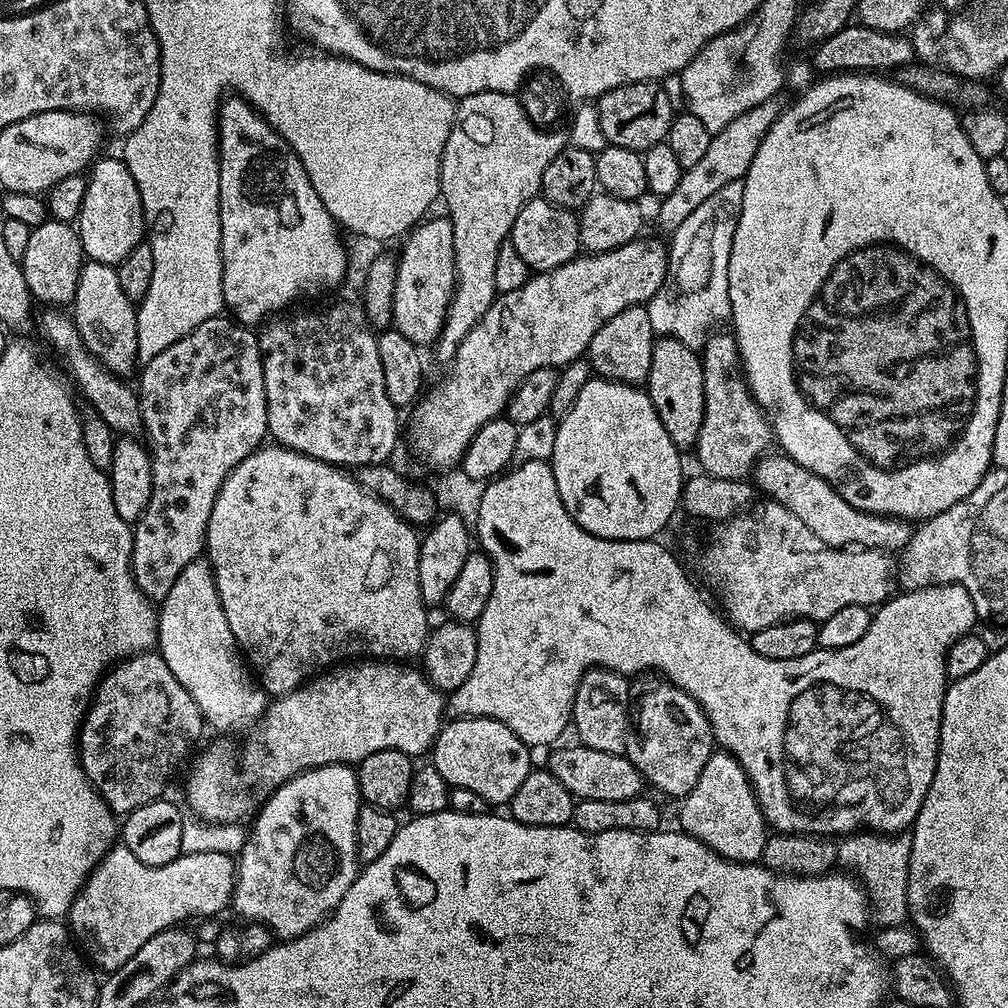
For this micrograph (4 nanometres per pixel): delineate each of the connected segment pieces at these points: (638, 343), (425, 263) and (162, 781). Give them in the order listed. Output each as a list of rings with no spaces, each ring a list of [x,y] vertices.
[[[633,306],[614,314],[590,342],[586,359],[592,365],[593,373],[606,380],[616,380],[620,384],[640,386],[650,374],[650,358],[654,354],[657,335],[650,326],[650,314],[647,307]]]
[[[433,215],[416,225],[411,232],[407,233],[403,241],[404,249],[396,260],[396,285],[394,286],[394,302],[392,303],[392,324],[410,342],[417,346],[435,345],[437,338],[440,337],[442,326],[446,322],[448,307],[452,301],[452,293],[456,290],[456,262],[454,260],[454,230],[452,222],[447,215]]]
[[[159,651],[137,652],[135,656],[113,664],[97,684],[92,703],[80,721],[80,765],[88,781],[96,787],[96,793],[108,804],[109,810],[127,814],[138,806],[146,806],[146,802],[161,799],[167,793],[164,791],[172,775],[188,755],[193,755],[192,747],[199,742],[203,732],[206,732],[206,725],[204,716],[198,710],[198,702],[186,694],[186,686],[174,678],[174,673],[170,666],[166,666]]]

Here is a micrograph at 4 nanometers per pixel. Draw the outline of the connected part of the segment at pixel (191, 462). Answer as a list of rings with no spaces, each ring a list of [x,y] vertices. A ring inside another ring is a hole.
[[[221,314],[214,318],[206,318],[202,326],[194,326],[190,334],[178,338],[174,346],[166,346],[162,354],[147,361],[143,365],[144,373],[140,376],[140,392],[138,388],[138,399],[140,402],[140,418],[143,429],[147,432],[147,443],[150,445],[150,455],[153,462],[152,470],[152,493],[150,502],[146,502],[146,510],[140,515],[140,519],[135,521],[132,528],[132,577],[136,579],[136,584],[148,595],[149,600],[159,602],[170,594],[170,586],[174,586],[182,570],[190,566],[190,562],[201,559],[206,548],[206,537],[208,534],[208,523],[210,522],[210,510],[214,510],[216,496],[220,493],[220,487],[224,485],[224,480],[229,472],[255,452],[257,448],[265,443],[268,436],[268,423],[266,422],[266,386],[264,385],[264,356],[260,353],[260,341],[257,333],[249,325],[241,324],[235,318],[229,318]]]

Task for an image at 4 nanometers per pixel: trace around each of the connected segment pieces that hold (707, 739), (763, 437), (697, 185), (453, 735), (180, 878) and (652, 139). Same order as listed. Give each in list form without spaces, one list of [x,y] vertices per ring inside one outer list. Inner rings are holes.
[[[640,674],[631,681],[630,691],[632,702],[630,705],[630,727],[626,738],[626,750],[624,755],[637,768],[649,785],[652,784],[660,792],[668,796],[683,798],[698,786],[698,778],[702,778],[702,770],[706,770],[706,762],[714,751],[712,739],[712,727],[704,713],[704,707],[692,697],[686,694],[677,684],[664,679],[659,674]]]
[[[720,330],[702,349],[704,369],[704,417],[702,430],[694,445],[699,471],[714,478],[743,480],[753,475],[756,463],[773,447],[772,425],[748,389],[748,380],[740,363],[735,335]]]
[[[776,98],[767,100],[734,118],[730,126],[713,135],[710,146],[706,146],[705,156],[694,166],[681,171],[678,186],[659,201],[660,224],[665,233],[675,232],[686,218],[690,218],[690,214],[694,214],[694,210],[698,210],[698,206],[702,206],[702,202],[706,202],[706,198],[710,198],[710,194],[718,194],[726,182],[743,180],[750,170],[750,162],[754,162],[754,154],[758,154],[758,146],[762,146],[762,138],[766,138],[770,126],[780,117],[782,104],[778,101]]]
[[[462,716],[449,719],[441,727],[439,734],[436,735],[436,742],[430,749],[430,762],[452,788],[474,790],[474,794],[486,798],[492,806],[507,805],[514,798],[518,786],[522,786],[528,773],[533,771],[532,756],[528,752],[531,752],[529,745],[524,744],[522,738],[518,738],[518,734],[510,730],[510,726],[481,716]]]
[[[114,846],[96,863],[96,869],[81,886],[66,920],[83,955],[97,969],[105,968],[108,974],[116,972],[160,931],[183,925],[187,916],[212,918],[220,914],[216,912],[227,909],[236,885],[236,866],[237,861],[229,854],[190,853],[181,854],[174,862],[166,862],[166,866],[146,866],[146,862],[138,862],[128,848]]]
[[[643,80],[618,86],[598,97],[595,105],[598,119],[602,121],[602,134],[613,148],[625,148],[643,154],[667,141],[674,109],[663,83]]]

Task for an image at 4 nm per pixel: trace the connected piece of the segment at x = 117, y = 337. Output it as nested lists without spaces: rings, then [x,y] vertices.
[[[88,260],[80,271],[78,290],[70,305],[70,315],[86,342],[86,350],[94,354],[102,366],[106,366],[117,376],[127,377],[127,372],[138,364],[138,318],[137,305],[126,298],[122,286],[118,283],[118,274],[111,264]]]

